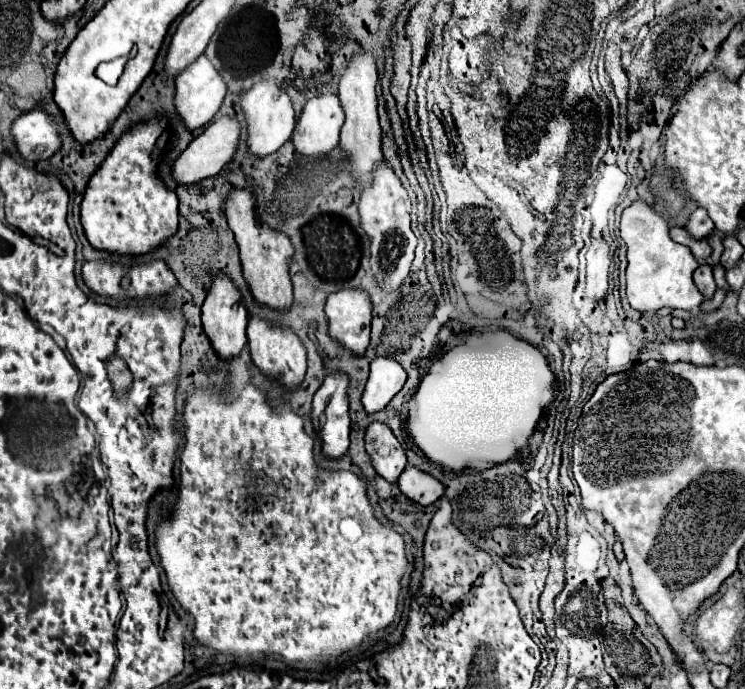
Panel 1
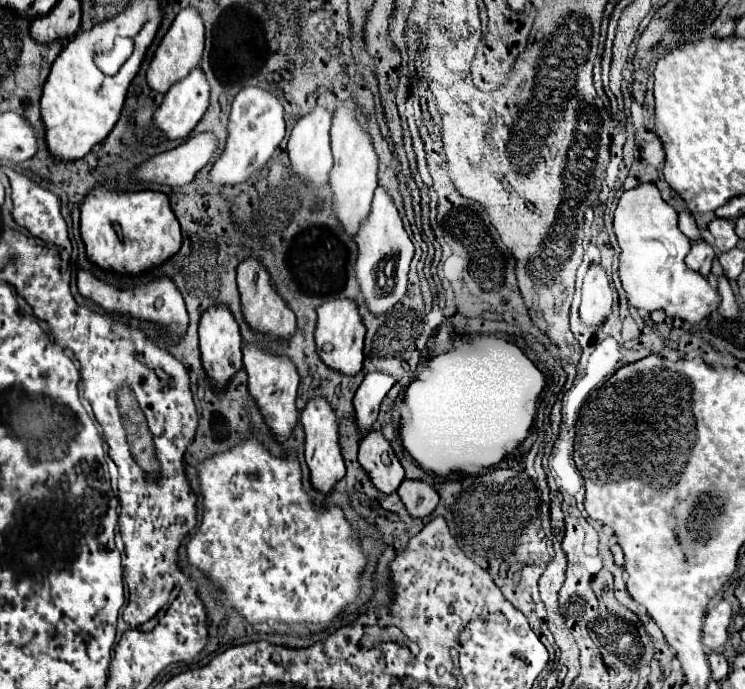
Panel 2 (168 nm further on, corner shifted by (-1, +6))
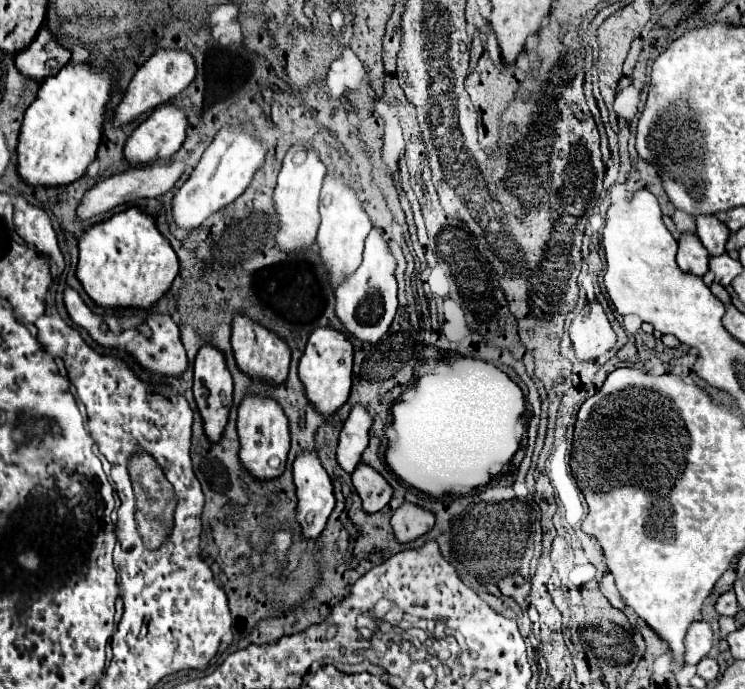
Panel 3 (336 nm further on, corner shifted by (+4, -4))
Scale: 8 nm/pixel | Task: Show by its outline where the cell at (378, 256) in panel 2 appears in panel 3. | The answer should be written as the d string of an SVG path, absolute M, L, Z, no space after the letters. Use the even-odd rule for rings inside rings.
M376 229L370 231L366 237L364 247L364 261L356 269L352 277L348 277L338 289L336 289L336 317L342 321L342 325L360 341L364 343L378 343L380 337L388 331L394 313L398 309L396 299L396 259L388 249L388 243L382 237L374 237L378 233Z

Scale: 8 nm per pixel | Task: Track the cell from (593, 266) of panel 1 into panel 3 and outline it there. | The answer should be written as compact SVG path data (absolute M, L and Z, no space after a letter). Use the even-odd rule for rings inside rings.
M598 301L586 303L570 325L570 341L580 361L596 361L616 343L616 333Z

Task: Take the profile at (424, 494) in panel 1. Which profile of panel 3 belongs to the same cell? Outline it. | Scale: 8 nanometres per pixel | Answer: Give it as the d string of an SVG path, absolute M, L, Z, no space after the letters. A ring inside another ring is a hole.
M404 503L394 511L390 523L394 529L394 539L398 543L410 543L434 527L434 515L418 505Z

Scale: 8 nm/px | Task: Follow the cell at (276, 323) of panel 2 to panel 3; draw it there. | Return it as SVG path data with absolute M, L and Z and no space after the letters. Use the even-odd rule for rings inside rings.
M236 315L232 323L232 351L234 351L234 359L240 371L246 373L248 377L270 383L270 385L282 385L286 381L288 367L290 367L290 349L286 341L266 331L264 327L252 323L248 317Z

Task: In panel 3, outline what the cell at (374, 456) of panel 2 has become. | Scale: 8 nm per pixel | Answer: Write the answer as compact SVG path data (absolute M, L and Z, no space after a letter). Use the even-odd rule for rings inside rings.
M360 463L352 473L352 483L362 499L364 513L378 513L392 497L392 487L386 483L386 479L366 463Z

